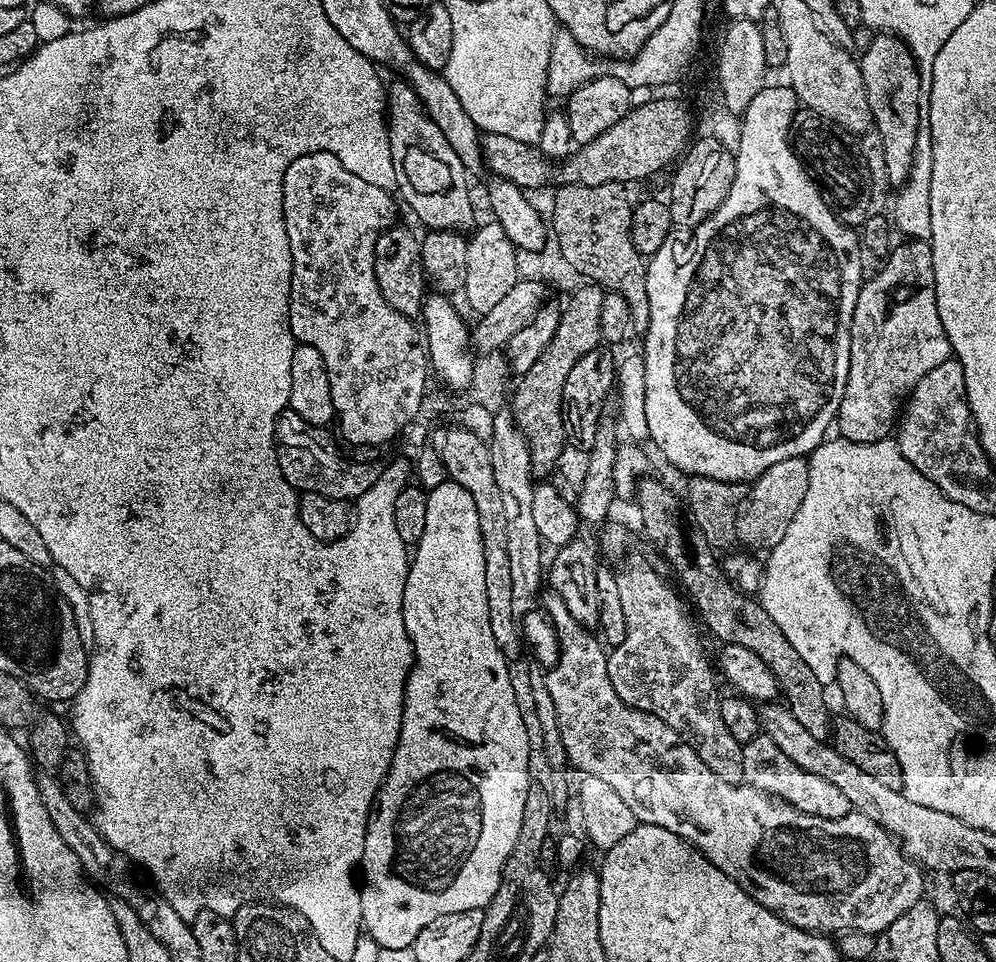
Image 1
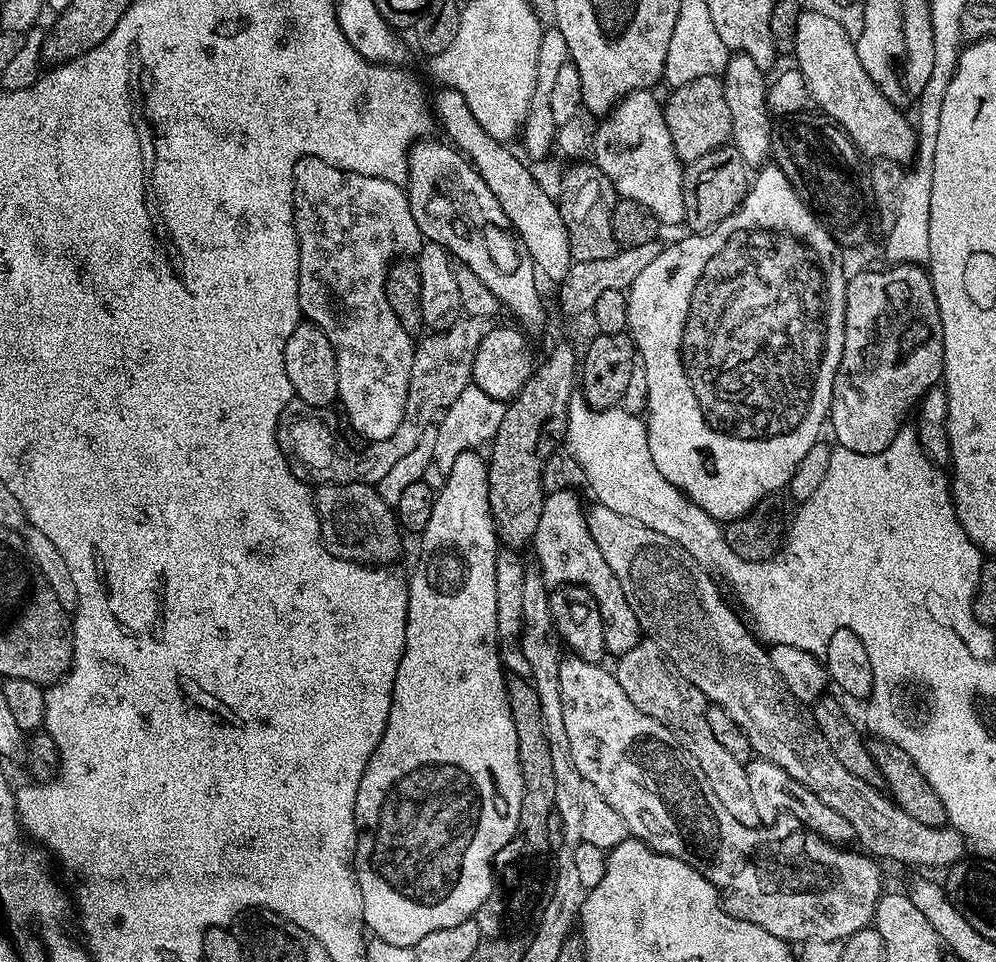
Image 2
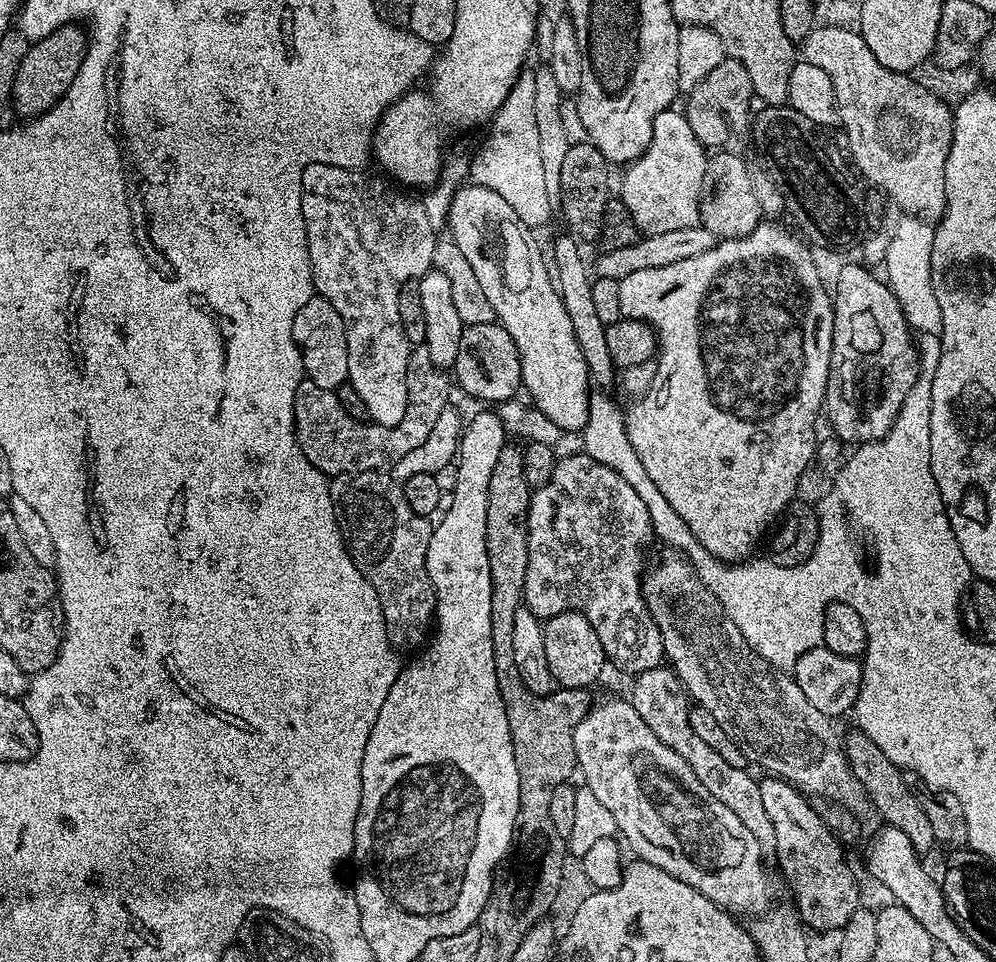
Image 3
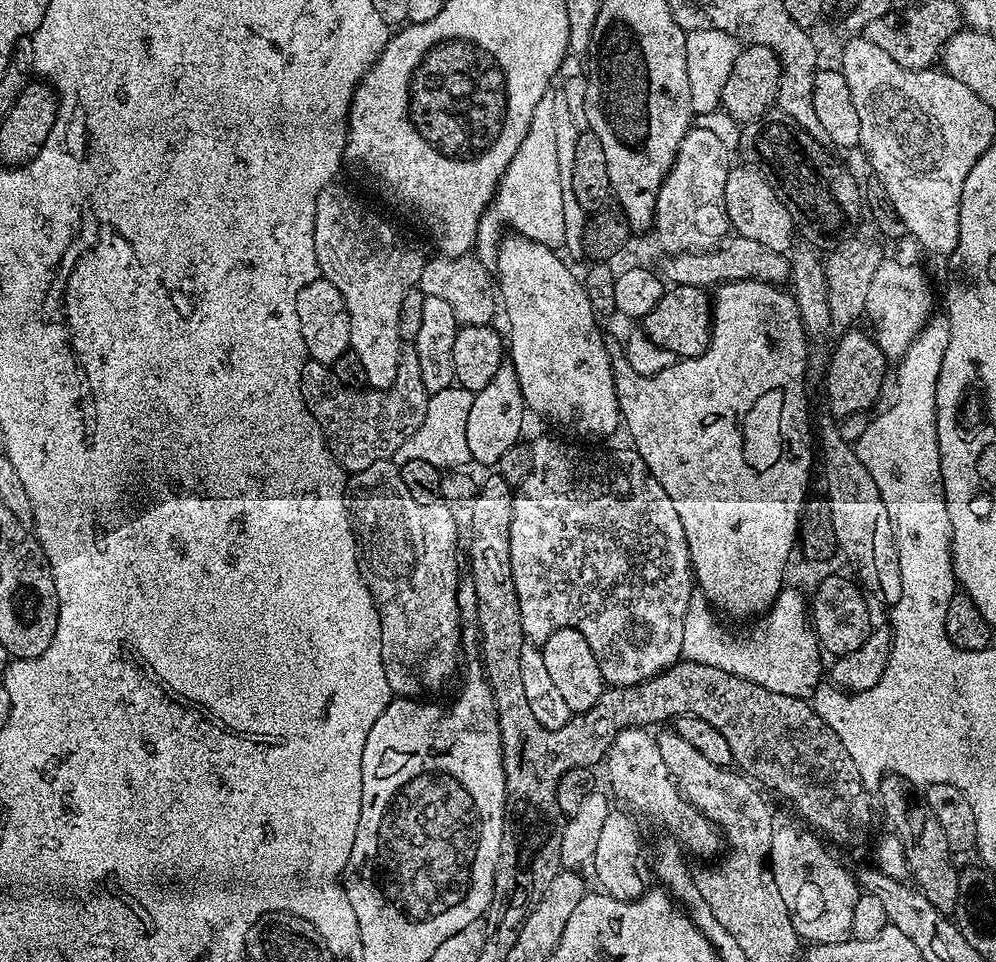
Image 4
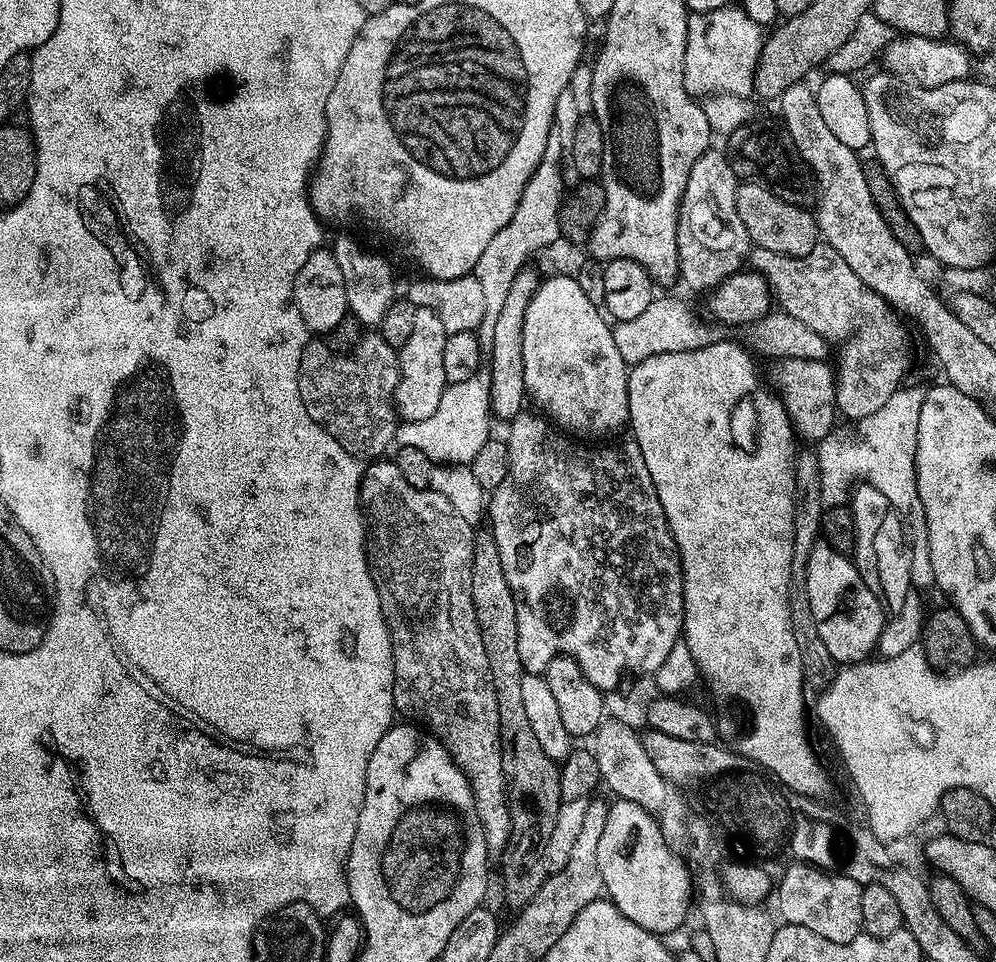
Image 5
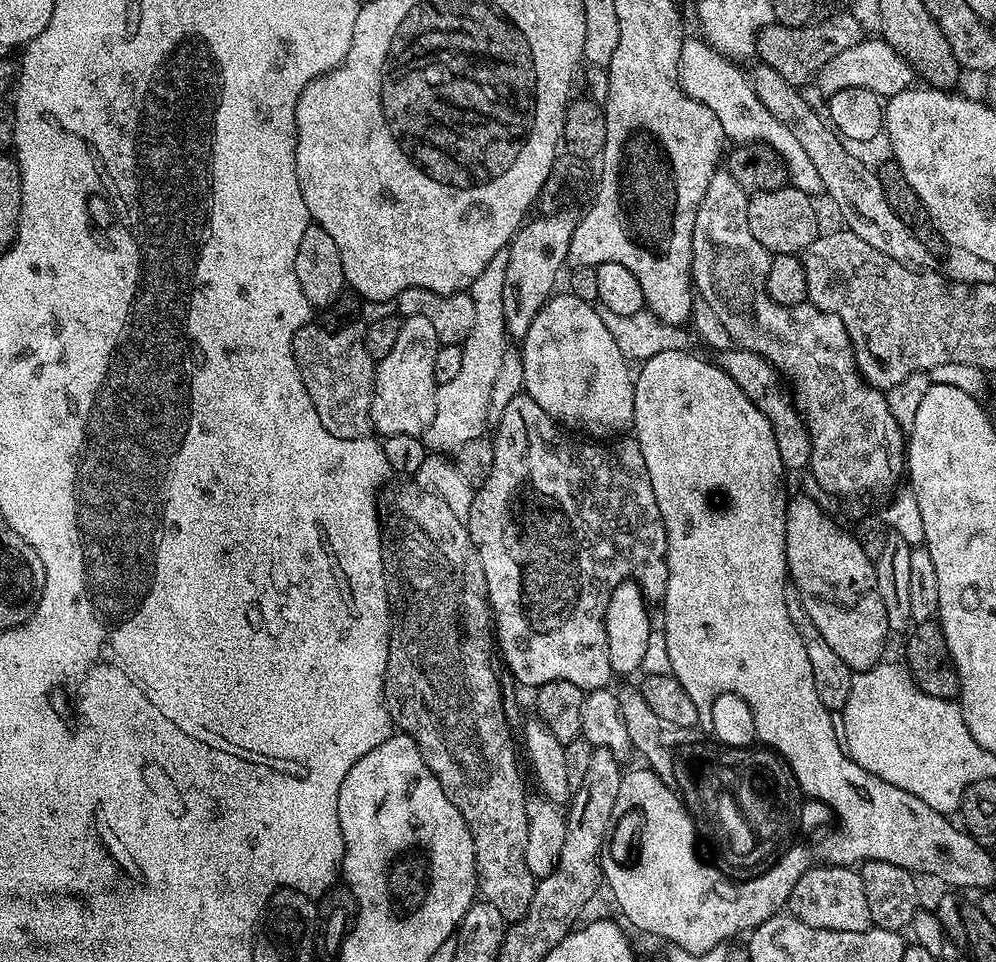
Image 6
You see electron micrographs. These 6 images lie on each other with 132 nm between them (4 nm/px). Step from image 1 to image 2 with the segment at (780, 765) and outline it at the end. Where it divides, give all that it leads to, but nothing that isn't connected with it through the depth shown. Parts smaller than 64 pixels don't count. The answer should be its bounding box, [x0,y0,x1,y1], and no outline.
[744,758,856,846]

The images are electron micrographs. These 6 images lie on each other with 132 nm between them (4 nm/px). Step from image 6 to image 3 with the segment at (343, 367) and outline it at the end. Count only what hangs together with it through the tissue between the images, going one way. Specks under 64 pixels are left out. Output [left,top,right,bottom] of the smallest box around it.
[294,346,450,478]

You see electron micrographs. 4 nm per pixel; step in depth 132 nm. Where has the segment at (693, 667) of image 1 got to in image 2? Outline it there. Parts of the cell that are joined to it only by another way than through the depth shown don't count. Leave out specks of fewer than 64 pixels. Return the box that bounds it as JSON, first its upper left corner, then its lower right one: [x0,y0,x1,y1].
[614,639,761,828]

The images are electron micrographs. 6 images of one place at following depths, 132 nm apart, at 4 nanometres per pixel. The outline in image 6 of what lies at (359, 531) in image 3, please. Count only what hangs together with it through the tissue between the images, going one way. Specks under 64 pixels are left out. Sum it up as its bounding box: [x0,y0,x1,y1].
[378,482,537,922]

